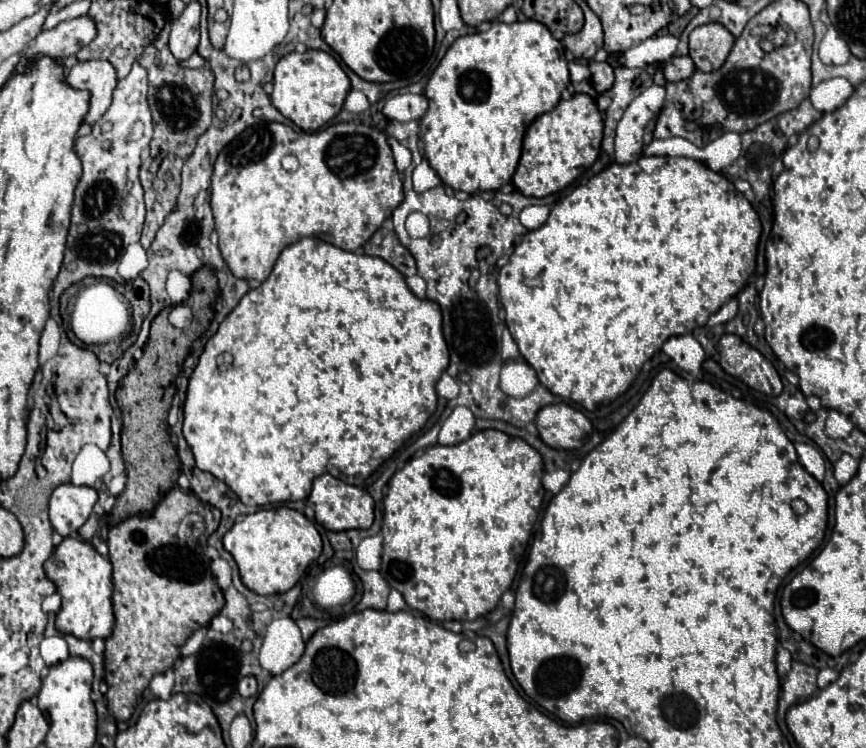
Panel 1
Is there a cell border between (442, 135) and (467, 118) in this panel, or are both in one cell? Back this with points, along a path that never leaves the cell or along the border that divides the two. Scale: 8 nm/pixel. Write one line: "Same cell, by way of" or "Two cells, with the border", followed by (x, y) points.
Same cell, by way of (455, 126)

